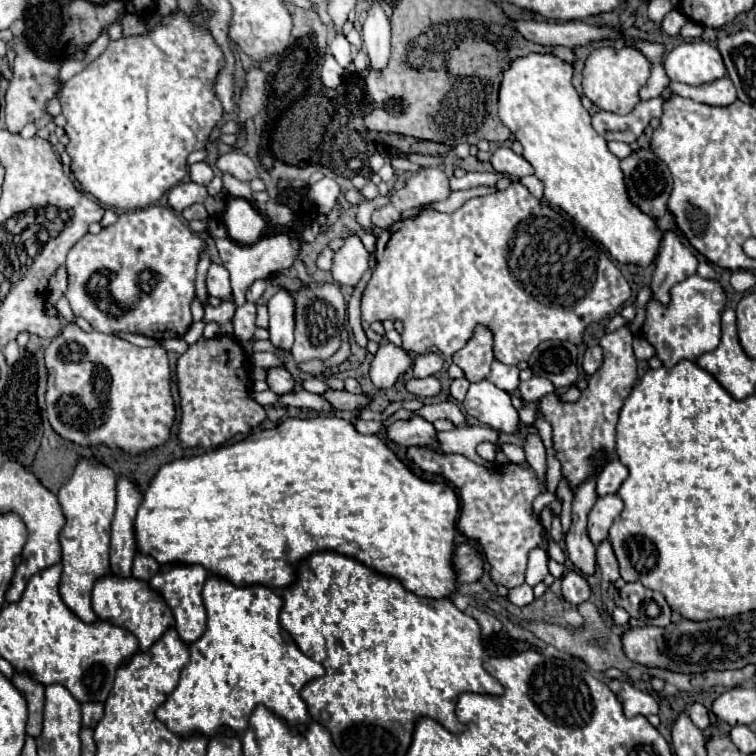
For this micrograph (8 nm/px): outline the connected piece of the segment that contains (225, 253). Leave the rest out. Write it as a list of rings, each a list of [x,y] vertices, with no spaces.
[[[273,235],[273,237],[263,237],[259,239],[257,243],[253,245],[239,245],[235,243],[233,239],[219,239],[213,238],[217,249],[219,249],[219,255],[221,255],[221,261],[223,261],[223,267],[229,271],[231,275],[231,287],[233,287],[233,295],[235,295],[235,305],[243,305],[245,303],[245,291],[257,281],[257,279],[267,279],[269,275],[281,271],[281,269],[287,269],[291,267],[291,263],[297,259],[299,255],[299,241],[297,239],[291,239],[287,235]]]

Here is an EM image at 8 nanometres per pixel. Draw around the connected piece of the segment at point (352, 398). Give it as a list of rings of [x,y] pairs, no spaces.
[[[327,389],[321,397],[337,411],[357,411],[367,403],[365,395],[353,395],[347,391],[333,391],[333,389]]]

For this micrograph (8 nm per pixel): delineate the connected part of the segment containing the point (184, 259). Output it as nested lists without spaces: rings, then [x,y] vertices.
[[[151,205],[119,215],[117,223],[101,229],[101,233],[87,233],[77,241],[67,255],[69,289],[65,297],[77,317],[83,317],[99,333],[139,333],[157,341],[183,337],[191,327],[189,305],[195,297],[195,269],[201,253],[207,249],[205,239],[195,235],[171,209]]]

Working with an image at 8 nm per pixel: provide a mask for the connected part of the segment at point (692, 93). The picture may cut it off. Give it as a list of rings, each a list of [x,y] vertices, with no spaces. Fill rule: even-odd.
[[[721,77],[711,83],[703,83],[703,85],[685,85],[685,83],[671,81],[669,89],[681,97],[689,97],[693,101],[699,101],[705,105],[715,105],[715,107],[729,105],[737,99],[733,81],[729,77]]]

